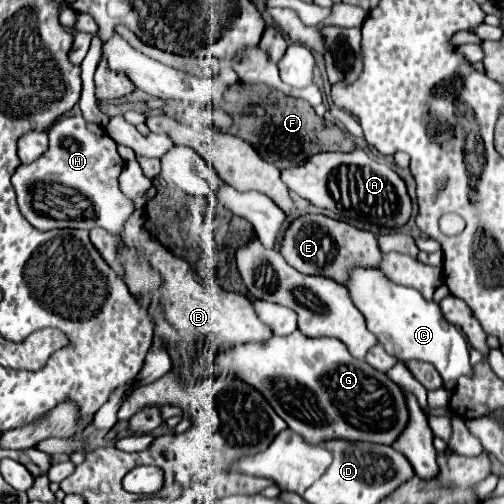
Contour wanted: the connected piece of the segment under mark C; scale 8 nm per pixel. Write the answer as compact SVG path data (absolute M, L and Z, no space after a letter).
M352 268L344 286L350 292L350 300L354 300L354 306L364 314L368 330L386 352L402 362L412 358L430 362L442 380L458 380L464 374L472 374L464 334L444 318L436 302L424 300L424 296L414 288L394 284L380 268Z

